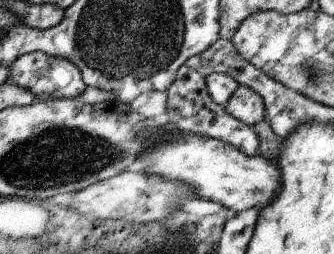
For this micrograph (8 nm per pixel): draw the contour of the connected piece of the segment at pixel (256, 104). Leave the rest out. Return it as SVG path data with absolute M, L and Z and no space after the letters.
M240 85L224 107L233 117L247 125L253 125L264 118L266 103L251 87Z

